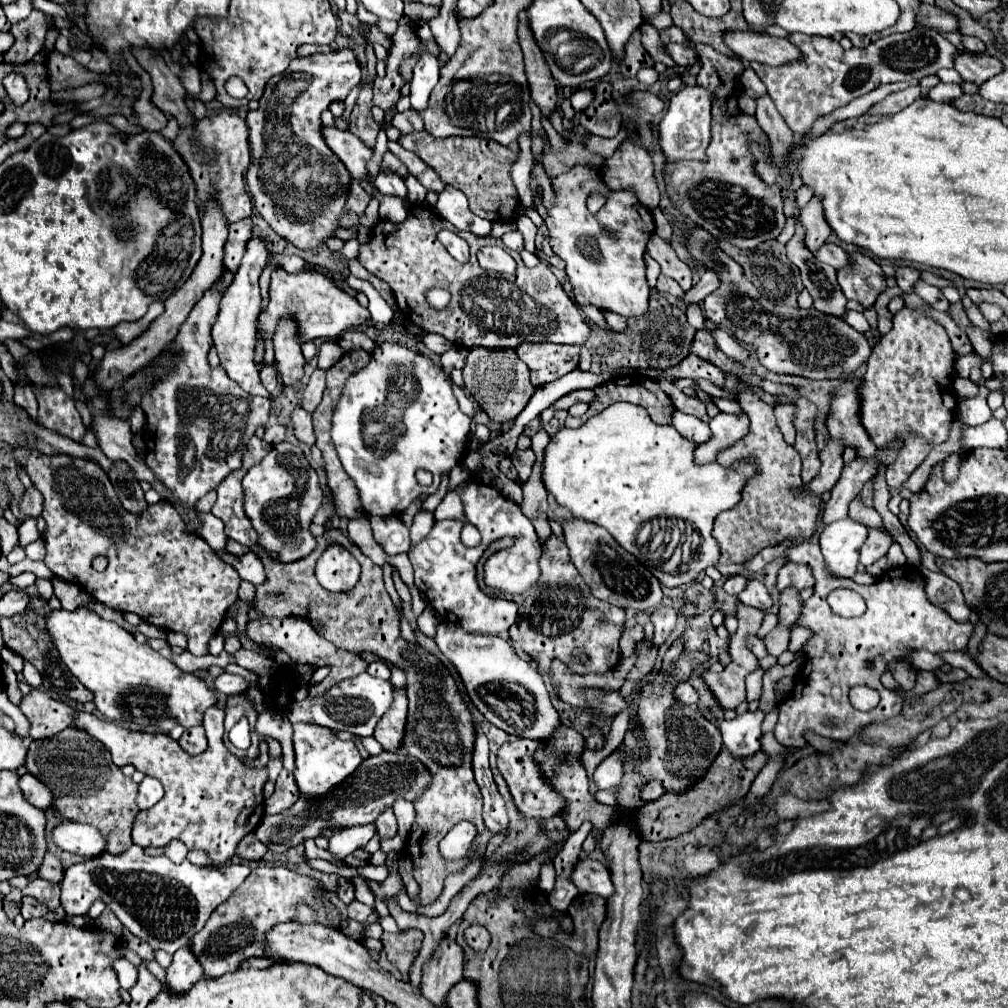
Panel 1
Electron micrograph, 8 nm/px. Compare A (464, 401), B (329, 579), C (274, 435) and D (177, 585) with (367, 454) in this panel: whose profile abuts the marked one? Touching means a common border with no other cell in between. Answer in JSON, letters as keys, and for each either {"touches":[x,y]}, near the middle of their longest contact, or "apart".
{"A":{"touches":[457,398]},"B":"apart","C":"apart","D":"apart"}

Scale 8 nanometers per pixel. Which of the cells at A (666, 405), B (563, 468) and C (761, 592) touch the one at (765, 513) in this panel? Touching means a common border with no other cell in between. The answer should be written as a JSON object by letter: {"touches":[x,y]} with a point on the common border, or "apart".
{"A":"apart","B":{"touches":[738,502]},"C":"apart"}

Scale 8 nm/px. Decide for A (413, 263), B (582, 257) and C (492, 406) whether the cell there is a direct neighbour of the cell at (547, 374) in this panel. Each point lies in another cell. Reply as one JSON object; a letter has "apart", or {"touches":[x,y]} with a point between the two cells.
{"A":{"touches":[547,341]},"B":"apart","C":{"touches":[527,366]}}

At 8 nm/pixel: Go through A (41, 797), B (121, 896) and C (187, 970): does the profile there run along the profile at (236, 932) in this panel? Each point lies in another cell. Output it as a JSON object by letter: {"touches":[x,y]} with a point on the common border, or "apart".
{"A":"apart","B":{"touches":[219,905]},"C":{"touches":[196,959]}}

